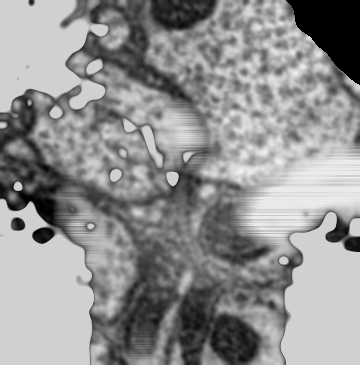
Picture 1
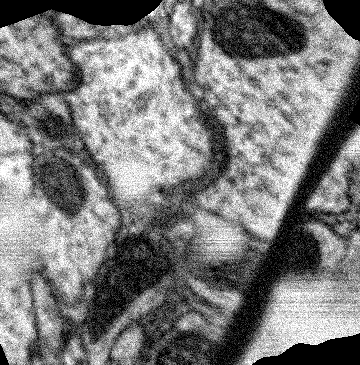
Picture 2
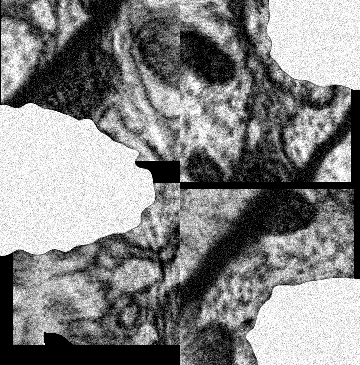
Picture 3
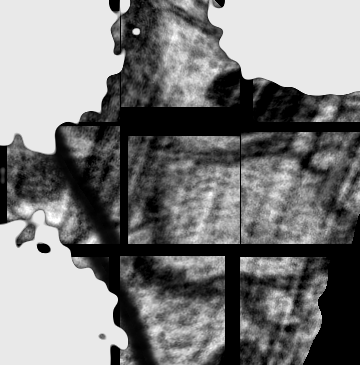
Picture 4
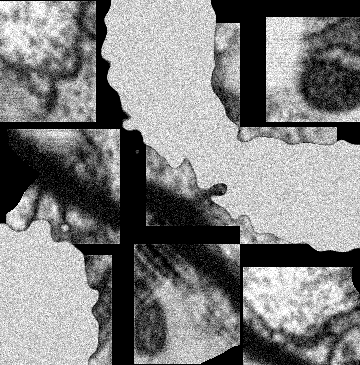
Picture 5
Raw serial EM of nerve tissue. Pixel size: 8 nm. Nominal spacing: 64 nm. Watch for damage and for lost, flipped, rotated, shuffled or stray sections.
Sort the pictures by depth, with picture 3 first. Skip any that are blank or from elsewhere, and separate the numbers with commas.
3, 5, 4, 1, 2

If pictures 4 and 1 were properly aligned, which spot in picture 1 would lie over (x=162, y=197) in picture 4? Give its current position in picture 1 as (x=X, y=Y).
(x=178, y=195)

